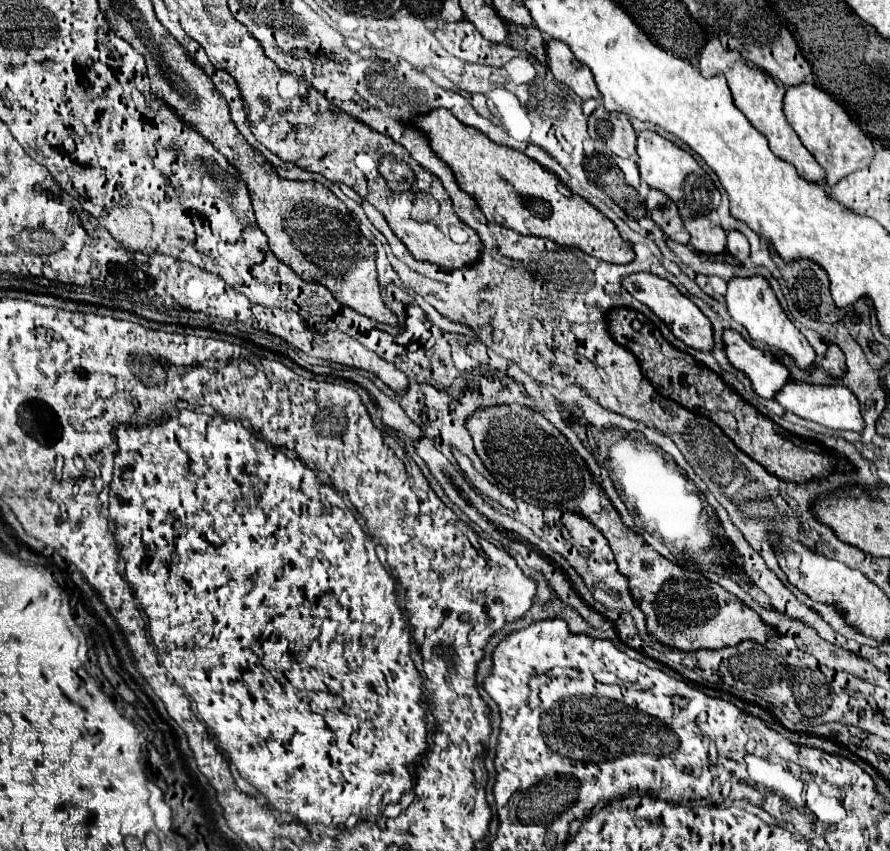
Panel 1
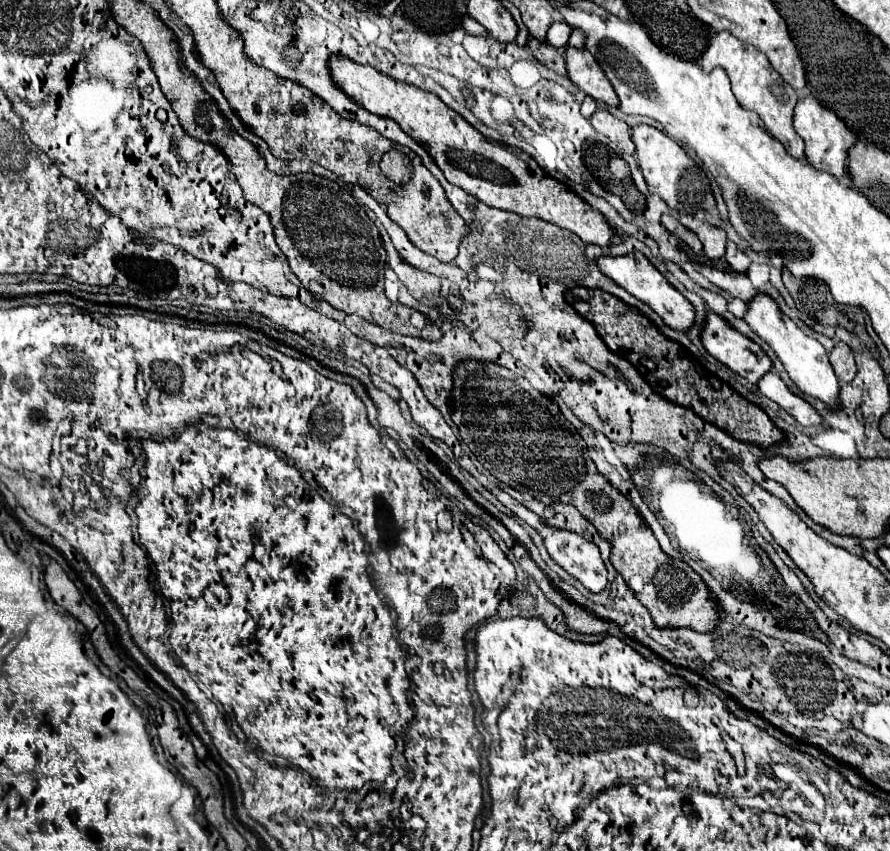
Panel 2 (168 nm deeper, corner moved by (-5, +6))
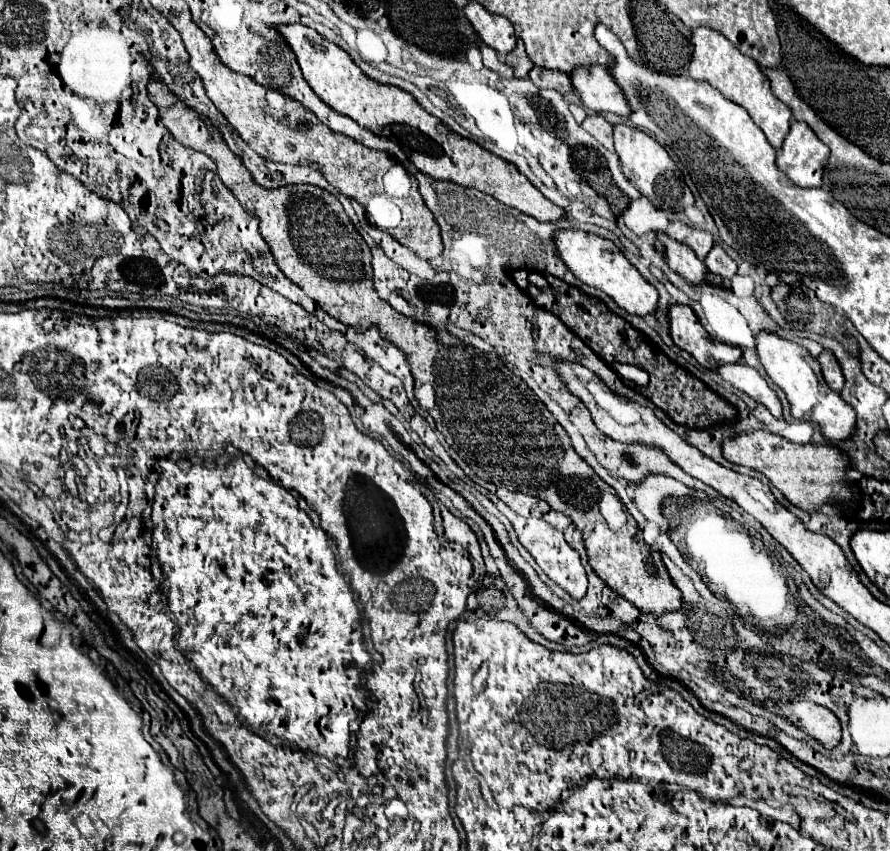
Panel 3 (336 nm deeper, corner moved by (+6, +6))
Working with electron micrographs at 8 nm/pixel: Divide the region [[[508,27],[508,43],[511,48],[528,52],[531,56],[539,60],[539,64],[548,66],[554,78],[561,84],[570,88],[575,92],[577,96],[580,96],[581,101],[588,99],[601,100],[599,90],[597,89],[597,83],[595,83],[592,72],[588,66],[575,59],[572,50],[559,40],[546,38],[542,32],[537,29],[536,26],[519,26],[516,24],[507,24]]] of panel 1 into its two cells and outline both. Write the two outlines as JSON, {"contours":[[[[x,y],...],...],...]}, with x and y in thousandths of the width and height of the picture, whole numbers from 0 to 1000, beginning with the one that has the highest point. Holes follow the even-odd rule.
{"contours":[[[[570,28],[571,51],[574,56],[593,61],[597,66],[606,71],[606,75],[616,78],[613,61],[613,42],[603,34],[602,31],[583,31],[580,28]]],[[[615,45],[613,61],[616,79],[622,92],[640,103],[653,119],[675,118],[671,98],[661,78],[646,69],[643,59],[628,47]]]]}

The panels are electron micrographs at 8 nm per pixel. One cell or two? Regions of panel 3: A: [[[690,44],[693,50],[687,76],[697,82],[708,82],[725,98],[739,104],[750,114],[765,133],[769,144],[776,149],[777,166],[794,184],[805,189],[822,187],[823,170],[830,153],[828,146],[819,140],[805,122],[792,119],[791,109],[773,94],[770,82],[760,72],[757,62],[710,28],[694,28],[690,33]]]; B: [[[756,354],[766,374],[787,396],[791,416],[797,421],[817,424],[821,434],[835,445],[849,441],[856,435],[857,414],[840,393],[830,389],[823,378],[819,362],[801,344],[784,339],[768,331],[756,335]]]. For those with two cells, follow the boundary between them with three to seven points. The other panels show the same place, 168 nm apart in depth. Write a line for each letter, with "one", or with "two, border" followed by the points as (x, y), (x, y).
A: two, border (791, 118), (789, 120), (789, 129), (784, 135), (781, 145), (776, 149)
B: one

